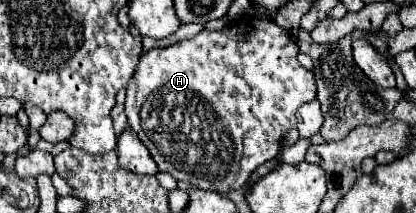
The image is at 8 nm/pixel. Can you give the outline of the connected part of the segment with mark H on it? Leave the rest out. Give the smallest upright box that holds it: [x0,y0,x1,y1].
[126,17,316,195]

